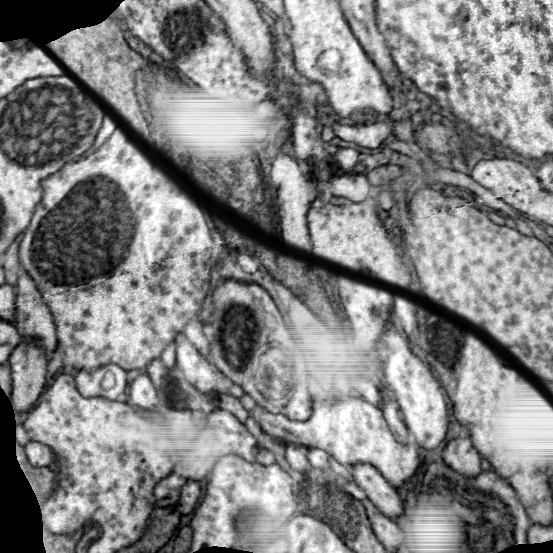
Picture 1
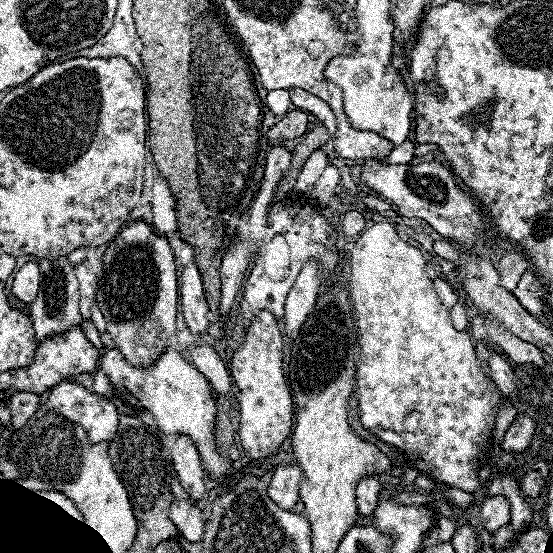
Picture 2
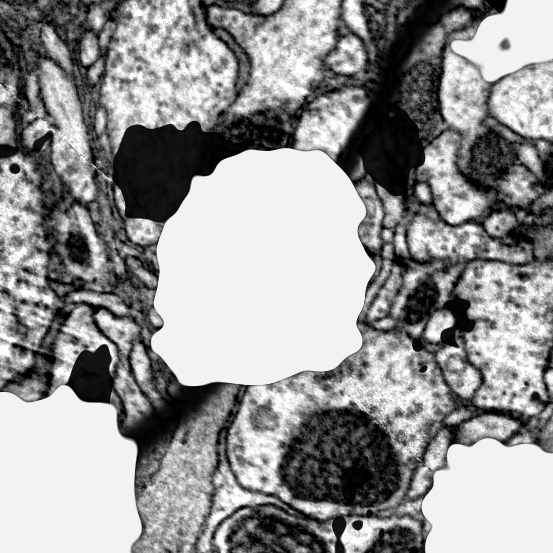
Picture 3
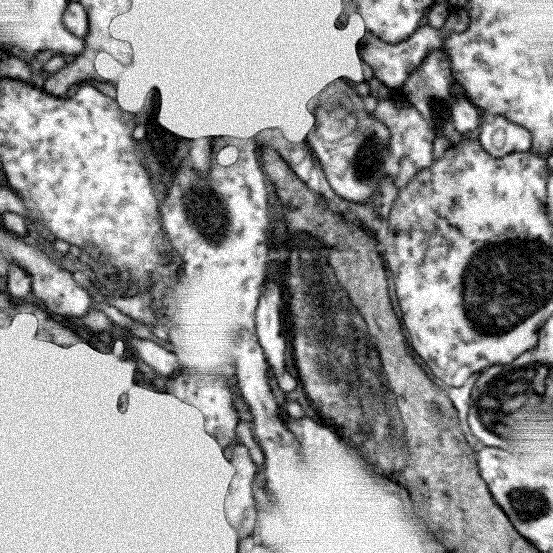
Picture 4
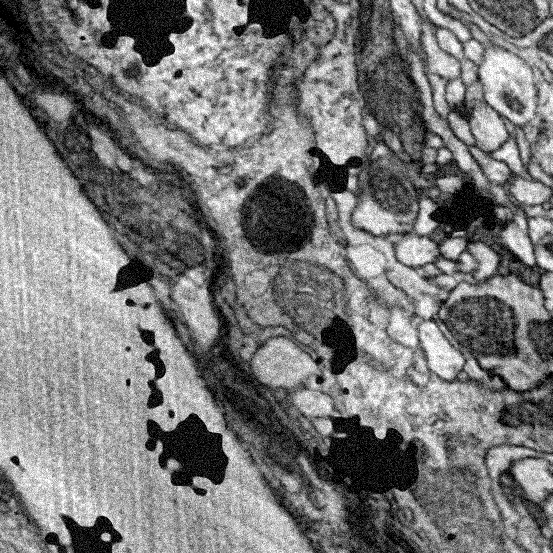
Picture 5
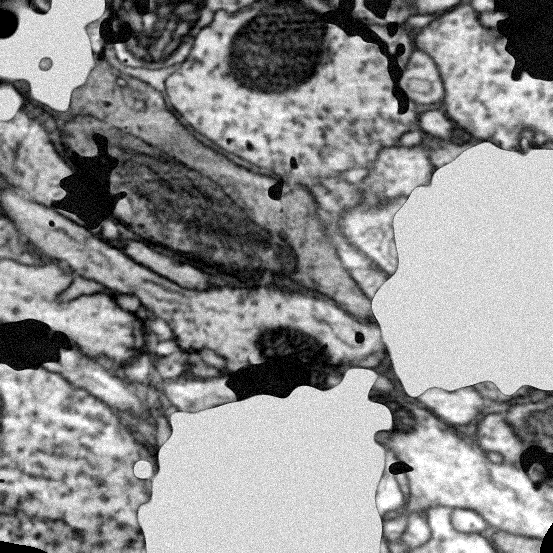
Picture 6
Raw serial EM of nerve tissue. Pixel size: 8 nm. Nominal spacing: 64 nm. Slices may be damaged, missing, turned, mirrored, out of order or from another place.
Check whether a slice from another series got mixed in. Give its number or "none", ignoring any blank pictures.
5

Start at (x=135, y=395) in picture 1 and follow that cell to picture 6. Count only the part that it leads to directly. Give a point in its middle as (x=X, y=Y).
(x=434, y=121)

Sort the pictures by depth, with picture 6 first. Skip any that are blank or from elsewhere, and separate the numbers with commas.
6, 4, 1, 3, 2

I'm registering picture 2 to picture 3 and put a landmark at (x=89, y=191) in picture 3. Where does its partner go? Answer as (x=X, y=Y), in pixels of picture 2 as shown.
(x=445, y=248)

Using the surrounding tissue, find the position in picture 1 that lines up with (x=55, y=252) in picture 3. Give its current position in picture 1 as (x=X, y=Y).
(x=450, y=115)

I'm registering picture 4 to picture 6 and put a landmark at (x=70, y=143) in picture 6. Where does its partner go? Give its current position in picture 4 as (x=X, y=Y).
(x=380, y=471)

